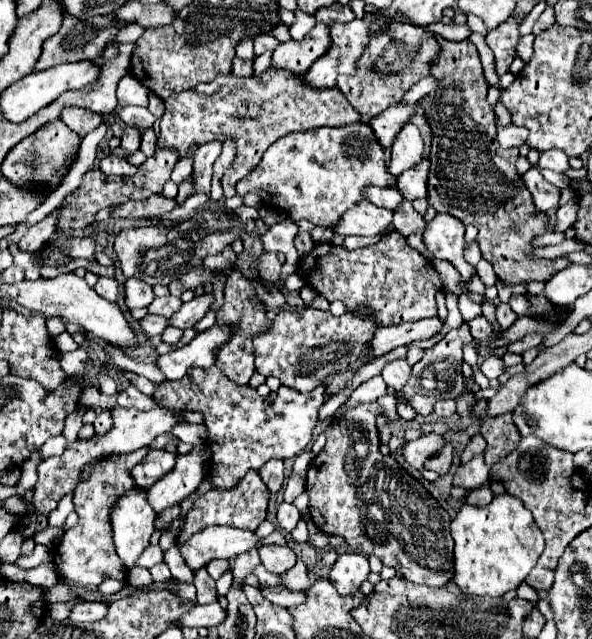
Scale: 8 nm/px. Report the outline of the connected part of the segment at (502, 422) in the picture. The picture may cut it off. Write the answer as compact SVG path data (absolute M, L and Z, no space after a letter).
M476 399L474 405L468 407L468 413L480 421L480 435L488 443L484 451L484 459L486 459L486 465L492 467L508 453L512 453L516 449L516 443L520 443L522 437L516 431L516 425L512 423L512 413L490 417L486 415L486 411L488 411L488 399Z

